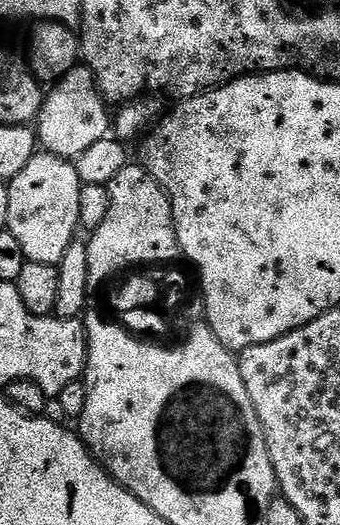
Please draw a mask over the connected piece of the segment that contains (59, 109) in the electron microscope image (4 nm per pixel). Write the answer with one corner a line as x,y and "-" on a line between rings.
74,66
71,71
60,76
50,90
46,92
37,120
37,139
48,154
74,159
94,142
108,138
113,119
111,115
107,116
109,104
99,92
95,74
90,67

